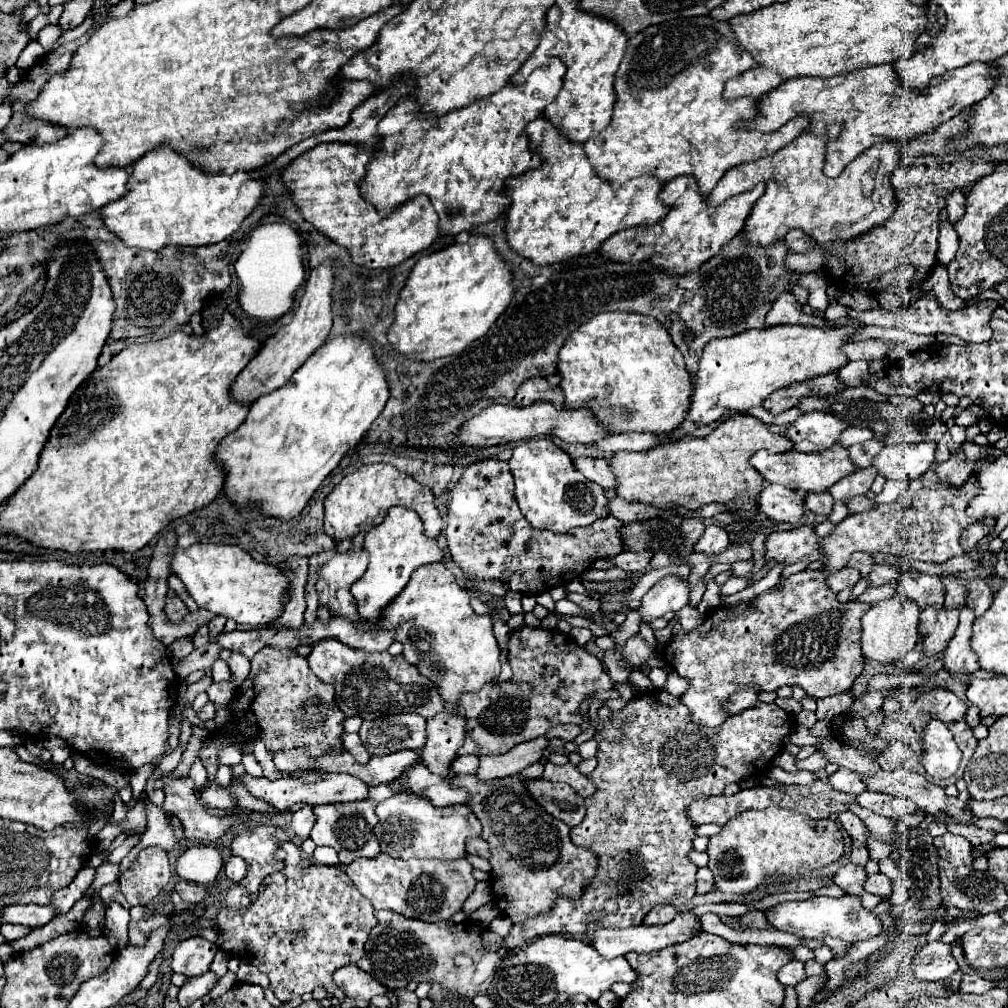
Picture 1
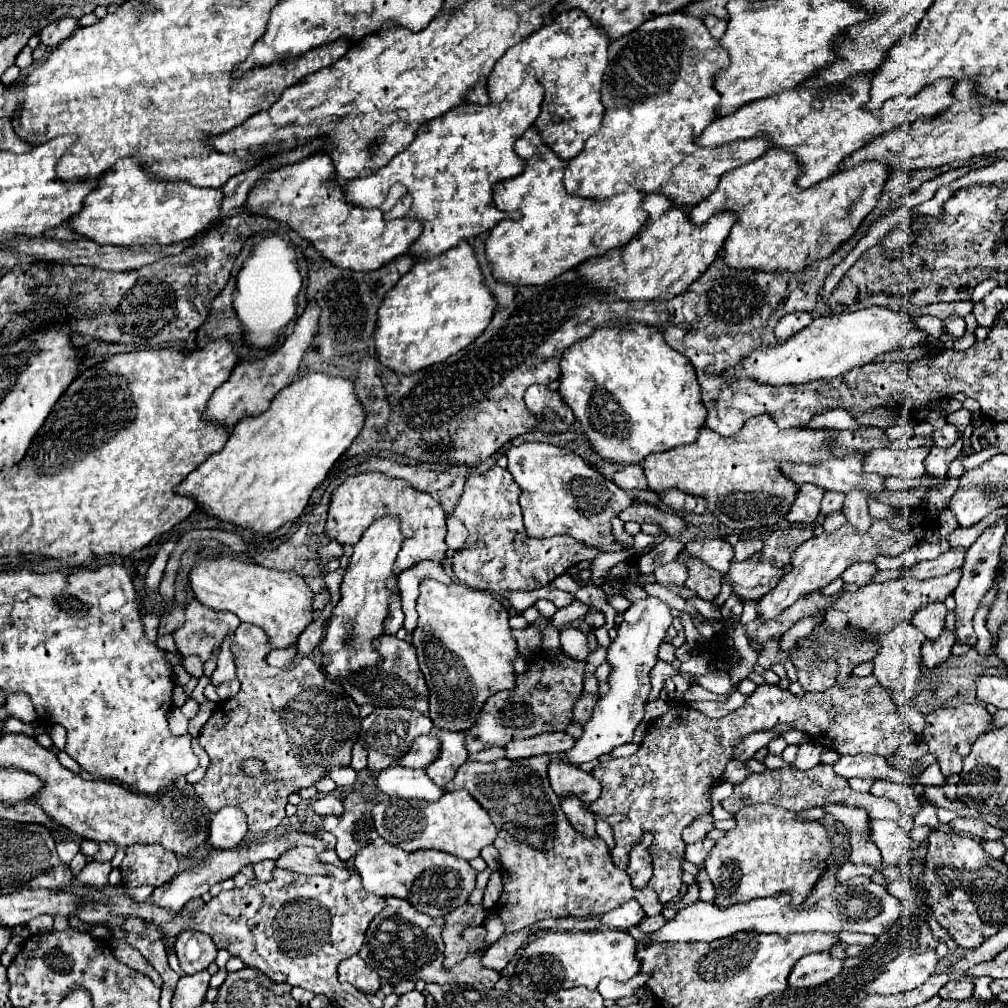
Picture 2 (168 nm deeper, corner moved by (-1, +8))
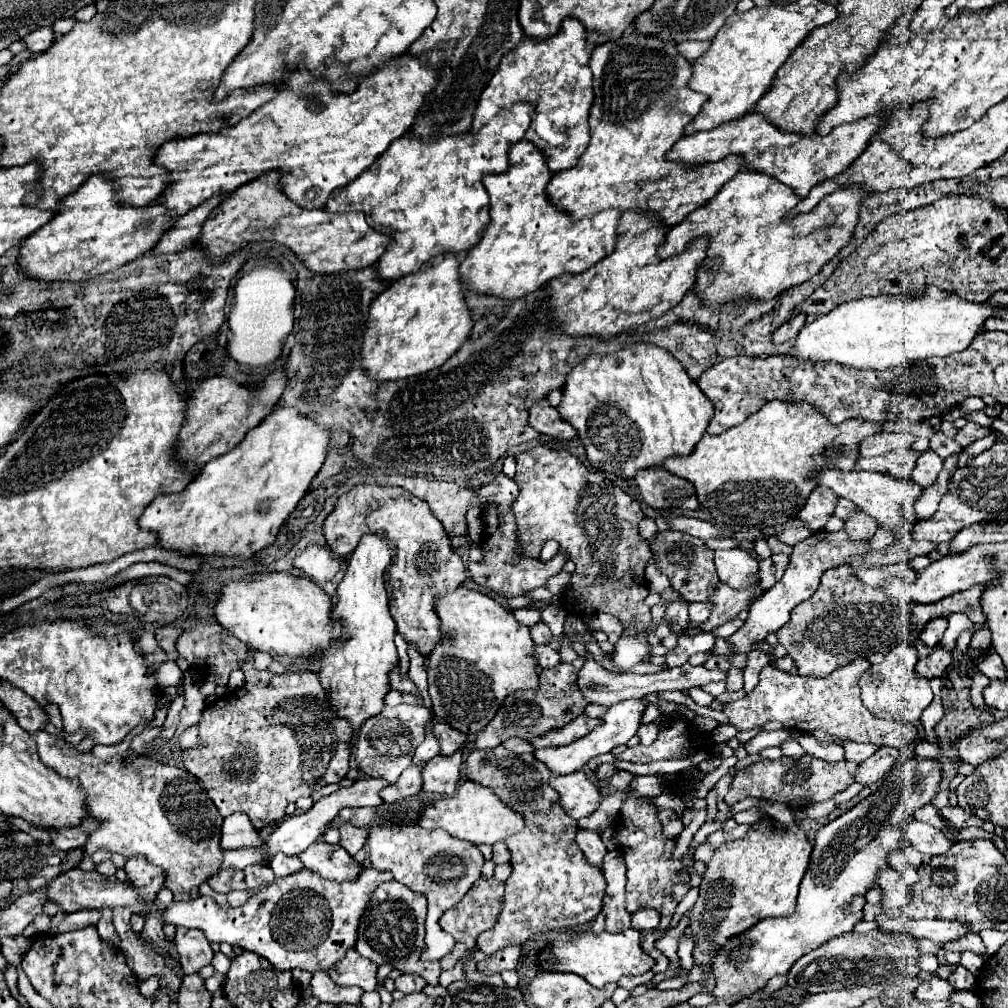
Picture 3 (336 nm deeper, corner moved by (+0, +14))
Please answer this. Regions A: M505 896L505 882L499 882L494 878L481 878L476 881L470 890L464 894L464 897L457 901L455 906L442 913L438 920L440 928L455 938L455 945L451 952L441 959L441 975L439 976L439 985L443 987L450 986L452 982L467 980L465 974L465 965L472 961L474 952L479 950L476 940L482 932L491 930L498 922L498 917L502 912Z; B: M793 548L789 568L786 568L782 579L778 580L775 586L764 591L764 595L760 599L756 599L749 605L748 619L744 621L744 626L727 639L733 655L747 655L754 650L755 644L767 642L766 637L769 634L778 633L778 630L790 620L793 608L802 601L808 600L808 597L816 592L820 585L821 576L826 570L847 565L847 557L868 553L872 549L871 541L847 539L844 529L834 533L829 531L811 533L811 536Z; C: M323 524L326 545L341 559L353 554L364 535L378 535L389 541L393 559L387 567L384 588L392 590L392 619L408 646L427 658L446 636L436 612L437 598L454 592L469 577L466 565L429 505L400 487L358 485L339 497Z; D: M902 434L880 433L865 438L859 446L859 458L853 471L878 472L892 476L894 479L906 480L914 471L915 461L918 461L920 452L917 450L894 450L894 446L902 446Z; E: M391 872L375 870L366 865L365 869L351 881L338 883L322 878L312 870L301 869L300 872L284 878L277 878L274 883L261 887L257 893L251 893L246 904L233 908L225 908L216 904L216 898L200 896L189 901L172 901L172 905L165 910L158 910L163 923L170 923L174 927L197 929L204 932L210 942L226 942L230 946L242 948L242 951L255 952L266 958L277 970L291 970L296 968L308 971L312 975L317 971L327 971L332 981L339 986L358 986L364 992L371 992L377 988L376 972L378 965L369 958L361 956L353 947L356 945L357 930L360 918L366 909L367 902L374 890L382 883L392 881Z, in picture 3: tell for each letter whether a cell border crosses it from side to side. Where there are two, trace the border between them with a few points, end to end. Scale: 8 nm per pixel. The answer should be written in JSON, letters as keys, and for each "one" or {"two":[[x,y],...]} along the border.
{"A":{"two":[[475,945],[468,949],[450,968],[442,970]]},"B":"one","C":"one","D":{"two":[[889,452],[874,455],[859,457]]},"E":{"two":[[352,947],[340,959],[326,970]]}}

